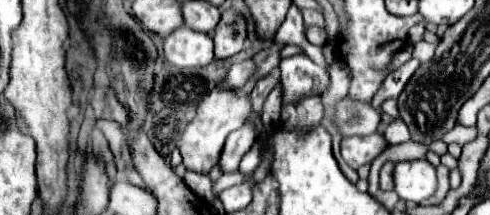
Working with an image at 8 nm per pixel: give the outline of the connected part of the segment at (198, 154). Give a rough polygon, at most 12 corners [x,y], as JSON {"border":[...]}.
{"border":[[214,86],[182,134],[180,154],[208,174],[252,114],[250,96]]}

